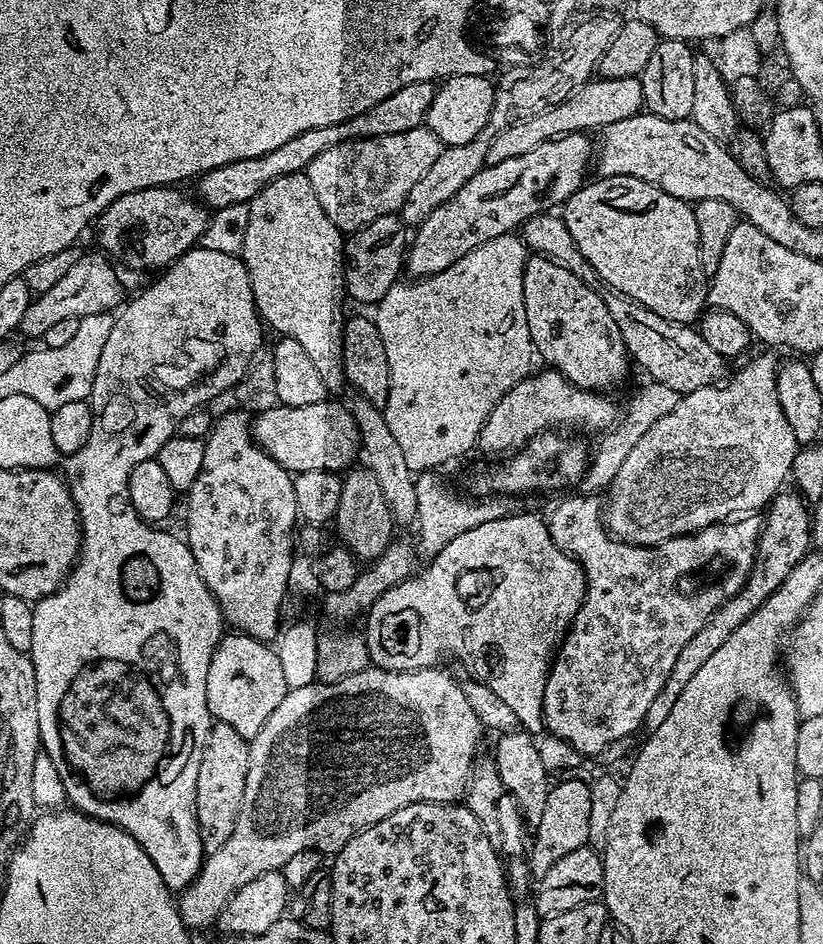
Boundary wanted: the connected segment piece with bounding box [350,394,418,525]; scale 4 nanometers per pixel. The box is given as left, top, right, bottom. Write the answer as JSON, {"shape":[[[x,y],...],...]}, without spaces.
{"shape":[[[359,394],[353,397],[350,411],[360,431],[359,463],[371,470],[374,478],[378,478],[378,486],[382,486],[382,498],[386,498],[386,506],[390,506],[393,521],[397,525],[411,525],[418,510],[416,476],[410,470],[410,466],[406,466],[406,457],[402,455],[402,449],[398,447],[394,434],[390,434],[390,426],[386,426],[383,411]]]}

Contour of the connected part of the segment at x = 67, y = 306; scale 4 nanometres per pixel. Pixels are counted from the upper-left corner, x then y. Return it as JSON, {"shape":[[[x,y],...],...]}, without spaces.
{"shape":[[[77,255],[74,266],[58,278],[50,290],[33,295],[30,306],[26,306],[26,314],[22,314],[22,322],[18,329],[19,335],[36,336],[42,338],[54,322],[59,322],[65,318],[86,318],[99,312],[112,312],[119,309],[125,303],[126,295],[120,289],[120,280],[116,277],[113,261],[107,255],[84,256]]]}

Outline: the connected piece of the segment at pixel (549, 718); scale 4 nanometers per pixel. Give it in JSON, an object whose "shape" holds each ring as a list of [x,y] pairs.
{"shape":[[[744,514],[727,522],[706,526],[690,536],[670,538],[653,548],[643,548],[637,544],[623,544],[615,536],[608,535],[601,515],[597,520],[582,520],[582,536],[552,539],[558,550],[572,556],[582,566],[586,594],[548,669],[542,698],[545,729],[559,740],[565,740],[581,757],[607,753],[611,744],[627,741],[631,732],[641,731],[646,710],[650,710],[650,702],[658,698],[670,670],[674,670],[674,662],[678,662],[682,646],[698,634],[708,617],[730,595],[726,585],[716,584],[713,588],[704,588],[693,596],[687,596],[680,592],[680,579],[691,572],[702,571],[715,560],[725,560],[732,567],[736,582],[747,580],[756,554],[761,523],[759,515]]]}

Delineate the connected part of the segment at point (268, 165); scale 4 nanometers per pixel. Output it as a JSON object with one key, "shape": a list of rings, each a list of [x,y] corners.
{"shape":[[[431,80],[410,82],[410,86],[402,86],[402,90],[394,90],[394,94],[390,94],[388,98],[382,98],[382,102],[378,102],[376,106],[370,106],[368,110],[362,110],[354,118],[332,126],[322,126],[318,130],[306,130],[298,134],[298,138],[290,138],[290,142],[278,146],[278,150],[270,150],[268,154],[262,154],[258,158],[230,162],[226,166],[218,166],[209,172],[203,172],[195,181],[196,188],[200,191],[199,199],[212,210],[234,206],[238,203],[247,204],[249,200],[256,197],[258,190],[274,182],[274,178],[282,178],[282,174],[305,171],[308,163],[322,150],[328,150],[330,146],[336,146],[347,140],[402,134],[406,130],[419,128],[425,123],[430,102],[436,90],[437,85]]]}

